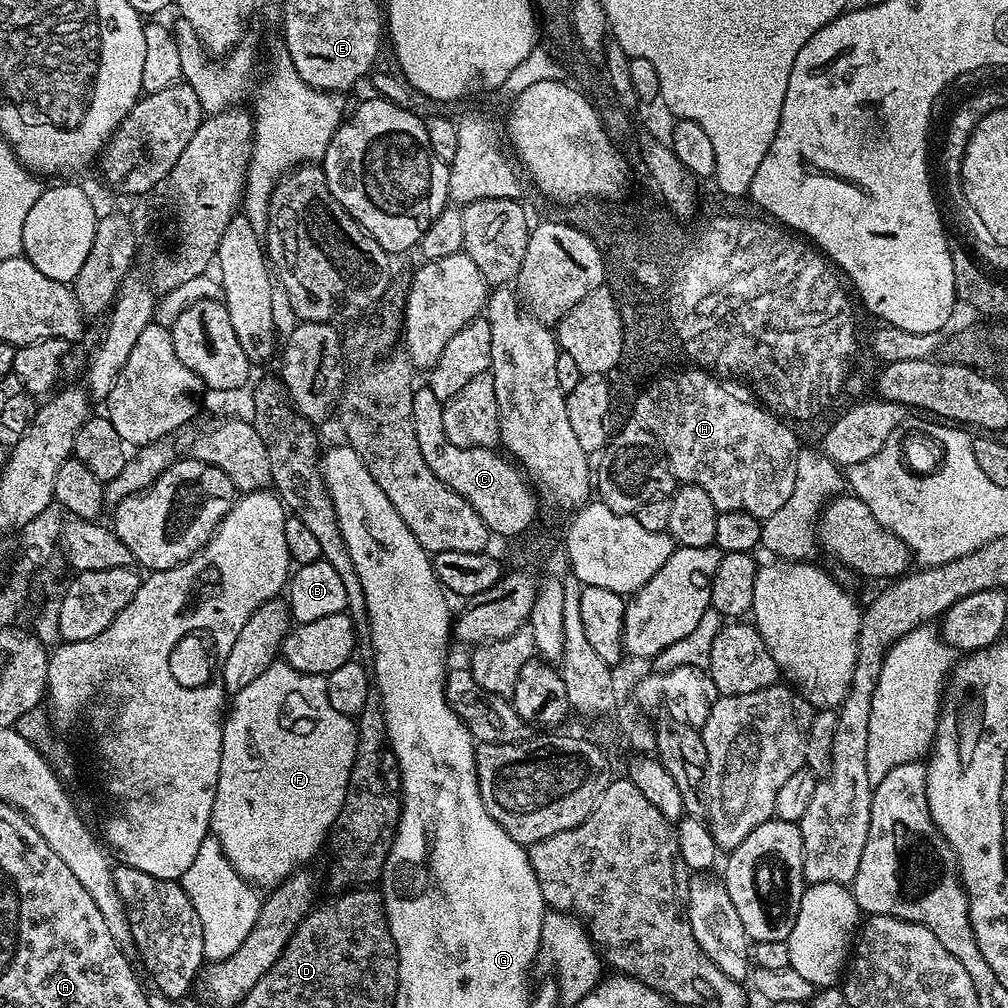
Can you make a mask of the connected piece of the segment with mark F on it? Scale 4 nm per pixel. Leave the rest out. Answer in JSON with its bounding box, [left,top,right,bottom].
[211,662,356,890]

